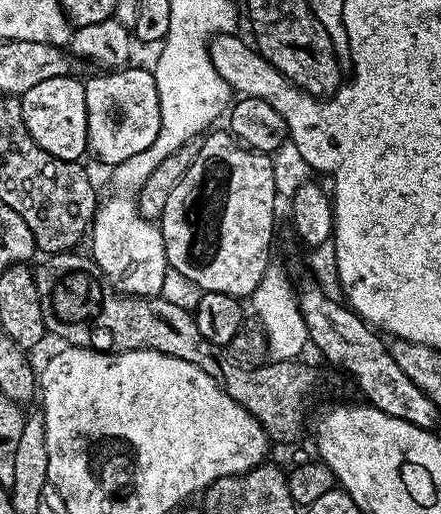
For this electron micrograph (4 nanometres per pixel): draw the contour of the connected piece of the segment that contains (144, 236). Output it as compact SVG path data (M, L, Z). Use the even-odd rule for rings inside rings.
M118 194L99 205L88 234L89 253L97 264L101 277L115 290L139 296L161 295L168 269L164 236L161 229L138 209L133 197Z

